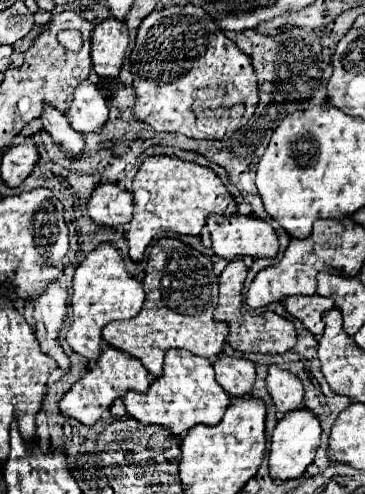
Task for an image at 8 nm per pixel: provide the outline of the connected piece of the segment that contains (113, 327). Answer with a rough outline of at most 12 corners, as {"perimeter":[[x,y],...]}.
{"perimeter":[[151,248],[143,310],[103,328],[109,346],[163,374],[171,348],[223,352],[211,256]]}

